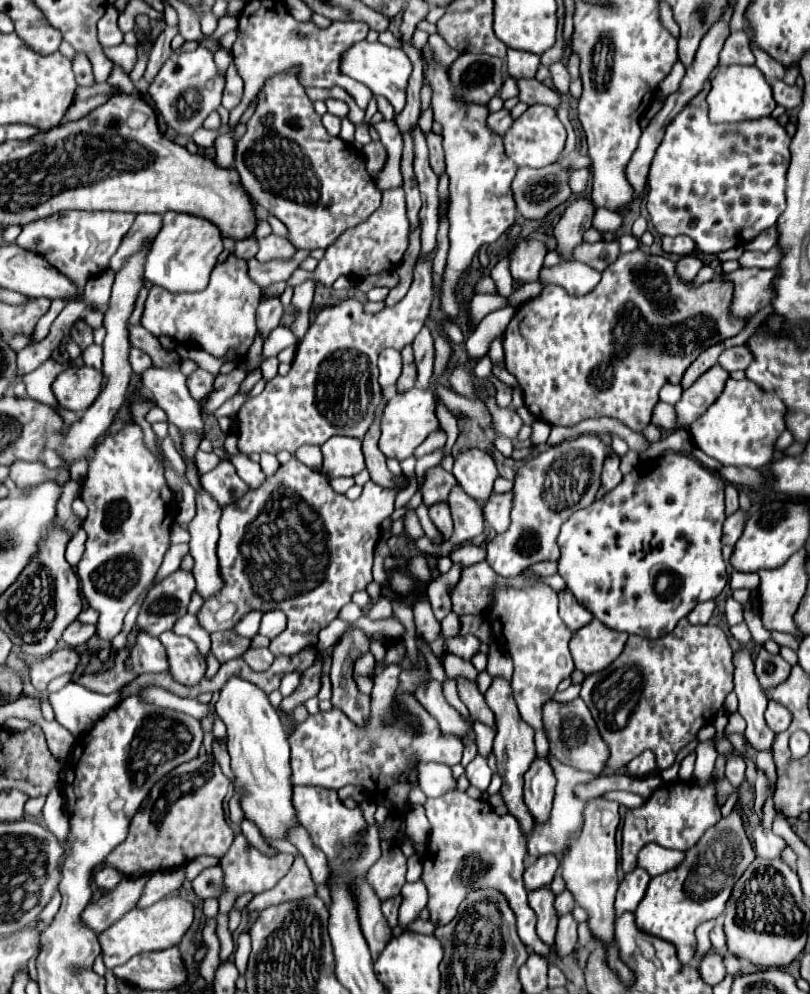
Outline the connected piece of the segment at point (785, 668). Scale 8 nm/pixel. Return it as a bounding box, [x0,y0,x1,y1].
[756,647,792,689]

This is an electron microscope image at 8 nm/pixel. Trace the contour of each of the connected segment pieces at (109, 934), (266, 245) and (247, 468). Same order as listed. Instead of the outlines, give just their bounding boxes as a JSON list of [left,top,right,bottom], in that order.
[[98,896,194,969],[256,235,296,263],[230,455,266,491]]

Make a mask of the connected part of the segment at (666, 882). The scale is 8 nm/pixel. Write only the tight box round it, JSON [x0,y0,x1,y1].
[634,811,756,963]

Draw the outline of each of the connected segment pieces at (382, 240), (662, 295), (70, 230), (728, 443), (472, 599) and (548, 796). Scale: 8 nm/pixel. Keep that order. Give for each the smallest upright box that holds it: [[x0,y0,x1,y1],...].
[[310,185,410,287],[504,251,746,431],[16,211,136,287],[690,379,784,467],[450,561,526,615],[524,759,554,823]]

